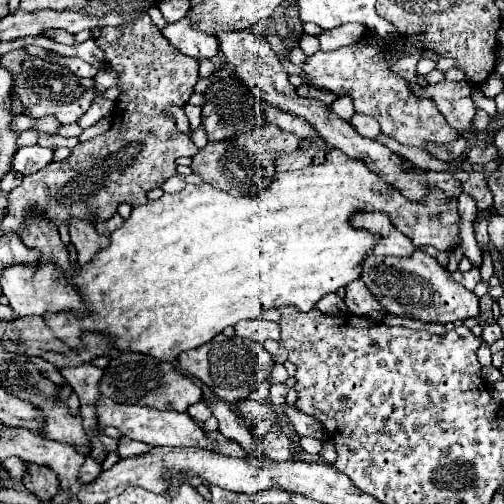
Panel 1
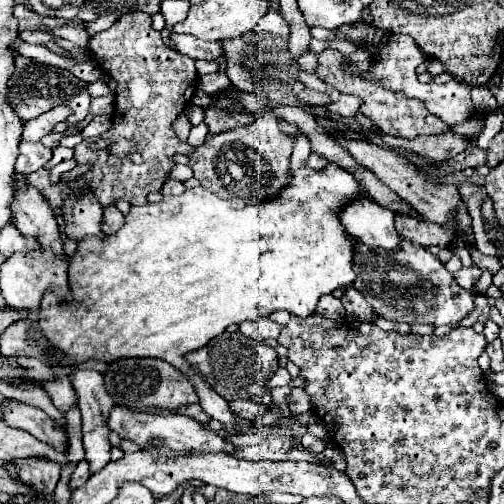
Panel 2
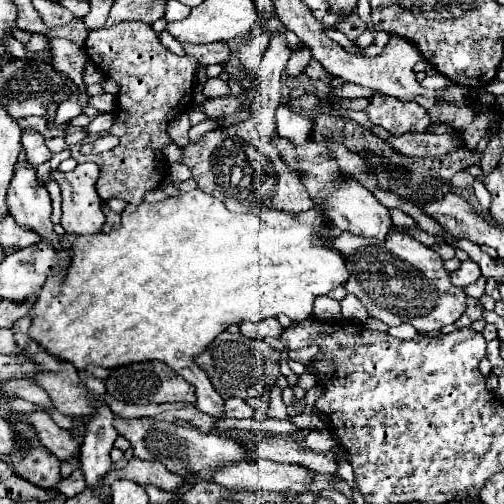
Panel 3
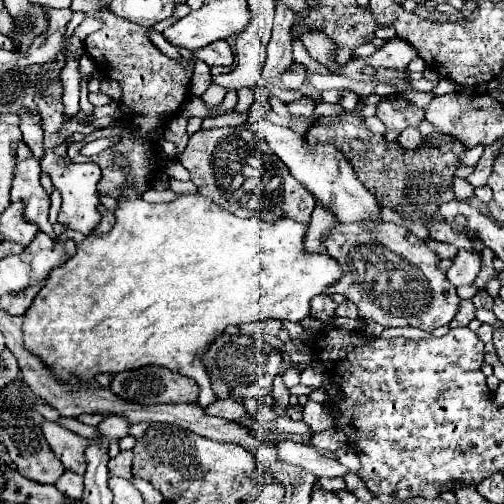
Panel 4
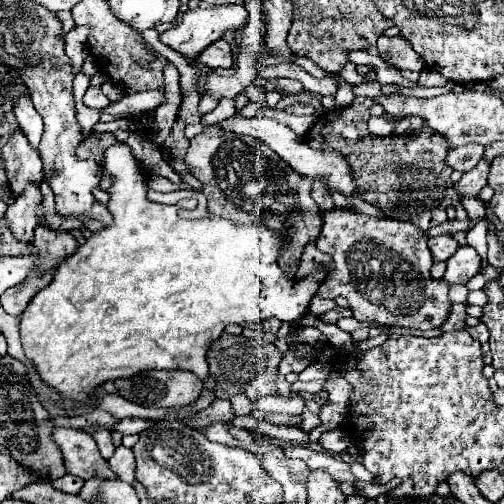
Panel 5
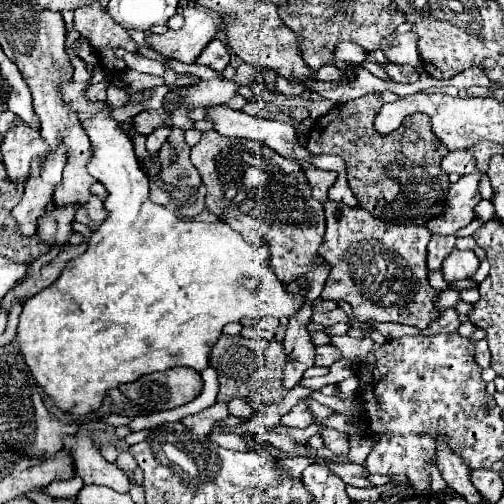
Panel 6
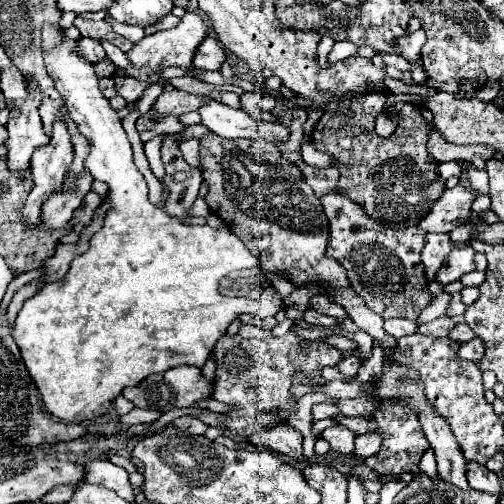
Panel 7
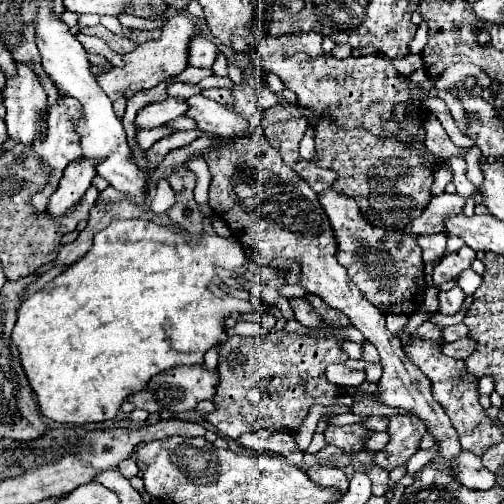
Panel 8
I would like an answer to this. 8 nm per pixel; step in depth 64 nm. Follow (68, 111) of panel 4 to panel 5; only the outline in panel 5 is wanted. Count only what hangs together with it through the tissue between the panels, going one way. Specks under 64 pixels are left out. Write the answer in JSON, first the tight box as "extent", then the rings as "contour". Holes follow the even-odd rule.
{"extent":[64,26,92,76],"contour":[[[76,26],[74,30],[70,30],[64,36],[66,54],[72,60],[72,76],[76,76],[80,72],[82,62],[84,62],[84,58],[88,54],[88,50],[86,50],[86,38],[88,38],[90,32],[92,32],[90,26]]]}

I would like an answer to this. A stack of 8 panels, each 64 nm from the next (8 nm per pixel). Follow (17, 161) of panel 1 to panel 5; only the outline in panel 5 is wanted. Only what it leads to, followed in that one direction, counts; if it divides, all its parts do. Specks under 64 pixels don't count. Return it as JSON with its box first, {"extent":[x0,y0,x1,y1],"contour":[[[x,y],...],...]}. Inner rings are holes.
{"extent":[14,98,42,148],"contour":[[[30,98],[18,100],[14,104],[14,116],[18,120],[18,128],[24,132],[32,148],[38,148],[40,138],[42,138],[42,120],[40,114],[34,110]]]}

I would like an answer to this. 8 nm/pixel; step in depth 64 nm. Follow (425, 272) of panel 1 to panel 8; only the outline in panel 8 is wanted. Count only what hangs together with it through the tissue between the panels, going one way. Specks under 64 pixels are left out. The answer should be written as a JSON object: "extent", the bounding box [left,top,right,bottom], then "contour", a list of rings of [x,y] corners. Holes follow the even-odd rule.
{"extent":[318,190,426,316],"contour":[[[324,190],[318,194],[318,200],[330,218],[336,236],[338,244],[336,258],[348,270],[350,280],[360,288],[362,296],[368,302],[376,304],[376,308],[380,308],[380,312],[384,312],[386,316],[416,314],[426,290],[422,252],[420,246],[416,244],[418,236],[404,236],[404,232],[372,226],[370,222],[364,220],[358,204],[346,194]]]}

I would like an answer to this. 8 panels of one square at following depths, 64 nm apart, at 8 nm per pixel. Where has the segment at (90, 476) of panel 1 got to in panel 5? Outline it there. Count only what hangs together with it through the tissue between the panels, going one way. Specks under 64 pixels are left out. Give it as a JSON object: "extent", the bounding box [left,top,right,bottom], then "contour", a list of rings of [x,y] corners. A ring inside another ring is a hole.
{"extent":[52,474,84,494],"contour":[[[66,474],[66,476],[62,476],[60,480],[54,480],[52,486],[54,486],[56,490],[60,490],[60,492],[66,492],[66,494],[78,494],[80,488],[84,486],[84,480],[82,480],[82,478],[76,478],[76,476],[72,476],[72,474]]]}

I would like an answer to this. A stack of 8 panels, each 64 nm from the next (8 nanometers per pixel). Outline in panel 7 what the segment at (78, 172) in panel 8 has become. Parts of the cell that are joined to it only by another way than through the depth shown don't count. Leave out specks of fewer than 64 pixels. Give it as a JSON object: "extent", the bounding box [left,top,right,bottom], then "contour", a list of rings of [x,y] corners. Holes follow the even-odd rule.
{"extent":[42,172,92,230],"contour":[[[84,172],[74,192],[58,190],[56,194],[52,194],[42,208],[42,224],[48,230],[66,230],[68,222],[72,220],[74,210],[80,208],[84,196],[90,192],[90,184],[92,184],[92,176]]]}

